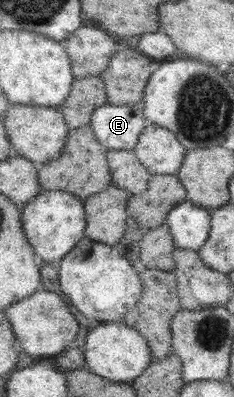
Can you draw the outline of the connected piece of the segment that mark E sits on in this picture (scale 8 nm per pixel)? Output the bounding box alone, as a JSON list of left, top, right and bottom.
[91,103,154,150]

